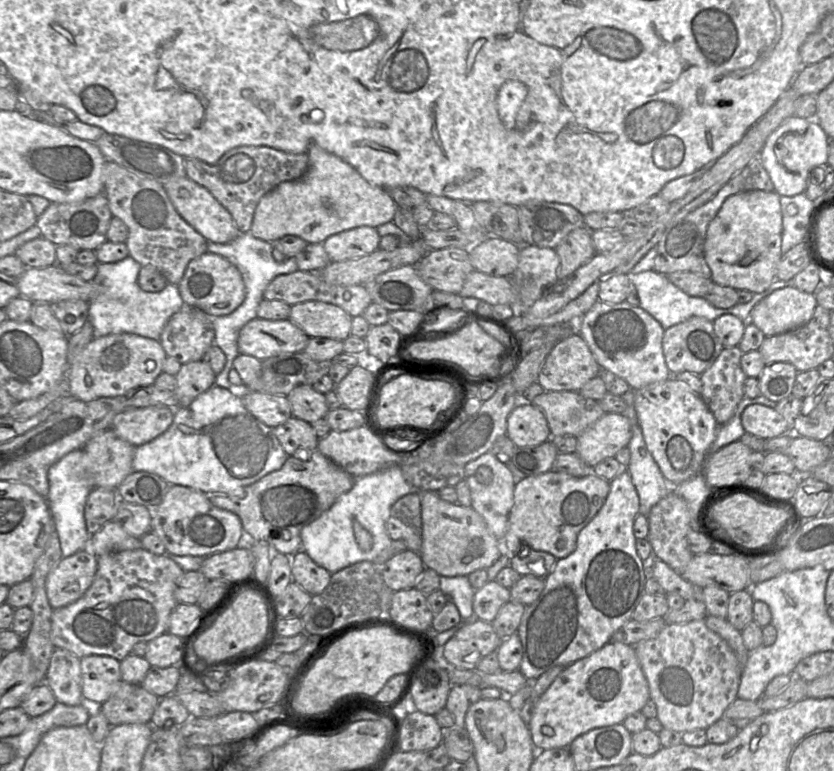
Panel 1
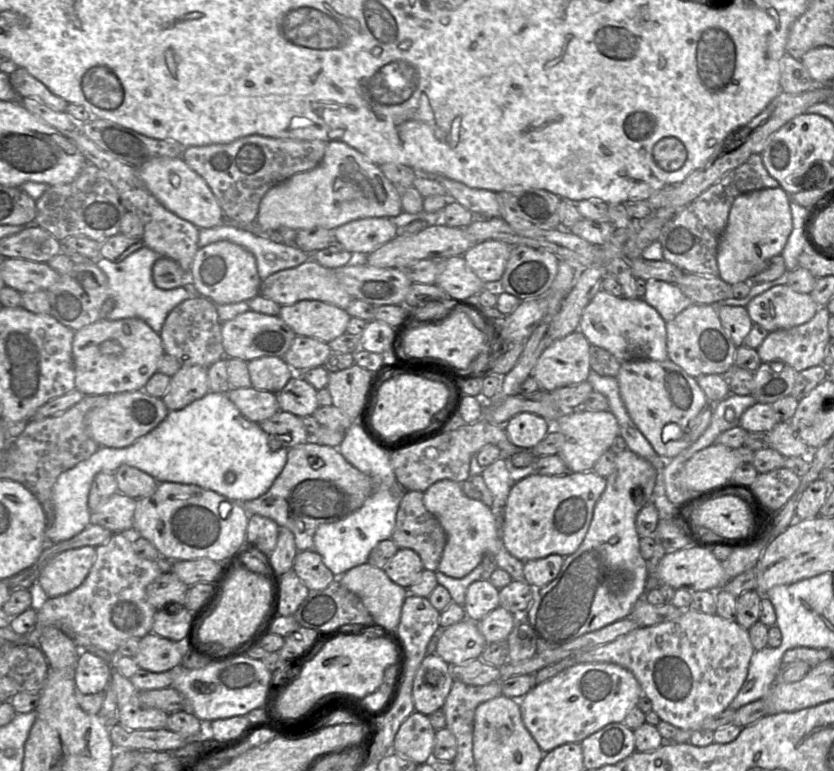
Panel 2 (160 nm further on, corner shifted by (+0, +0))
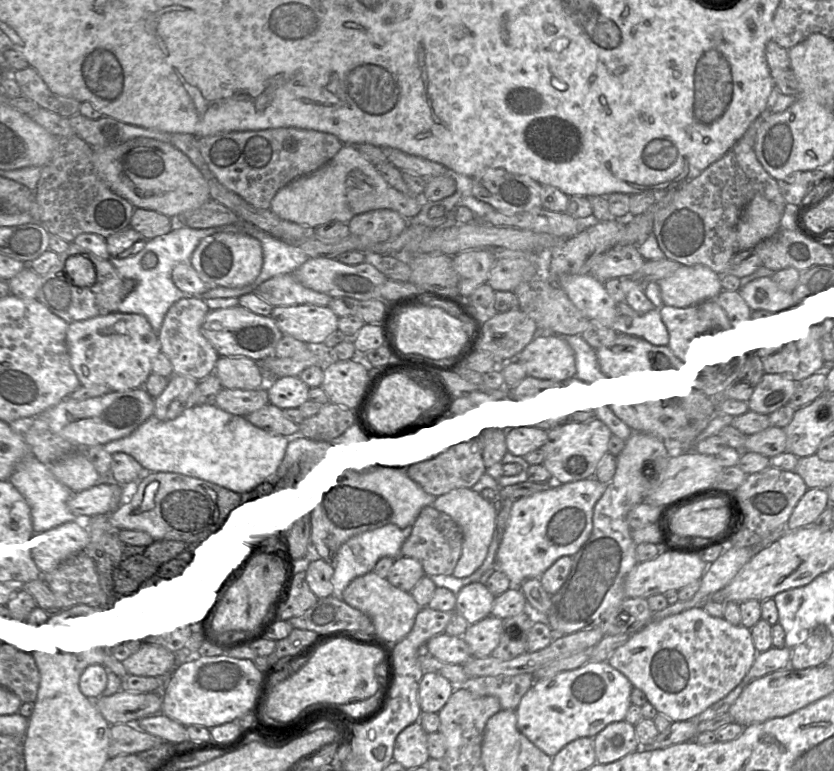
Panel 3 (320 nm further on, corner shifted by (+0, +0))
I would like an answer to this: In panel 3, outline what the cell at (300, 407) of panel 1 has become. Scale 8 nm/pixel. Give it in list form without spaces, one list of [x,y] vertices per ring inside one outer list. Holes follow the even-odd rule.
[[[299,376],[274,378],[263,388],[266,388],[268,393],[269,404],[281,410],[299,409],[309,400],[310,388]]]

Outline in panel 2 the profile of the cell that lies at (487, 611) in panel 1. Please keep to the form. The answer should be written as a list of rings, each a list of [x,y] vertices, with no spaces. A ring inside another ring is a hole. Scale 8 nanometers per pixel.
[[[478,580],[467,589],[464,610],[466,618],[480,622],[490,612],[499,607],[499,591],[489,581]]]

